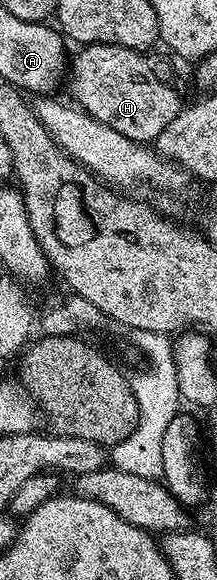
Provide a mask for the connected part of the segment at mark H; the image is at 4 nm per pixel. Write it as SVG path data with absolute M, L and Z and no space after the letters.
M87 44L80 50L83 51L76 58L74 55L73 61L70 63L69 77L66 79L67 86L71 89L70 101L86 110L89 116L101 120L101 124L109 124L109 128L113 128L113 132L121 132L121 136L134 142L151 144L154 143L158 134L165 132L165 128L169 128L169 124L173 124L173 120L185 108L185 101L183 102L182 96L179 95L178 88L155 67L150 53L120 46L100 46L98 44Z

